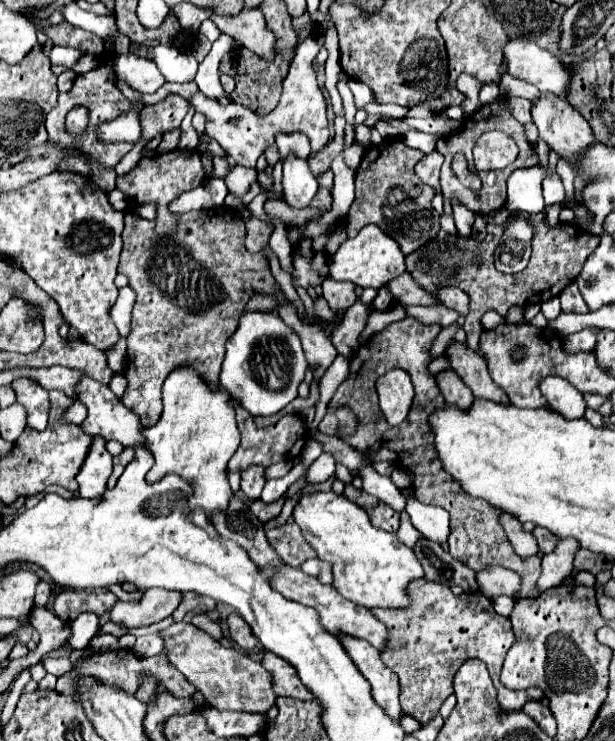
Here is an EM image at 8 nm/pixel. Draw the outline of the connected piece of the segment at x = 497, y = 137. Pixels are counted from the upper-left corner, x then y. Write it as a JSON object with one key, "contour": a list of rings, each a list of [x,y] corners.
{"contour":[[[490,130],[480,136],[473,149],[476,170],[500,170],[512,164],[518,156],[516,142],[500,130]]]}

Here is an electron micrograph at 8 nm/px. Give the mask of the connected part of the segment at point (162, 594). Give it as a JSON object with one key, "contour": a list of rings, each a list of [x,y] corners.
{"contour":[[[150,588],[136,602],[118,600],[110,612],[110,618],[114,622],[126,622],[126,626],[130,626],[130,628],[150,626],[154,622],[160,622],[160,620],[172,616],[172,612],[178,608],[180,600],[182,600],[180,592]]]}

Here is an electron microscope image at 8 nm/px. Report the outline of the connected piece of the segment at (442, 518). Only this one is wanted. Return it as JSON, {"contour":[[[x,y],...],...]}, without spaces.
{"contour":[[[415,497],[407,499],[406,512],[418,532],[434,542],[444,542],[448,538],[448,512],[436,506],[424,506]]]}

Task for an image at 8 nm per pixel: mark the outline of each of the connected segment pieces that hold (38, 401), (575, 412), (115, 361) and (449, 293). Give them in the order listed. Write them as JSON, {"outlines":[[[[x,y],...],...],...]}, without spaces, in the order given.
{"outlines":[[[[28,378],[14,380],[12,390],[16,392],[16,400],[28,412],[28,426],[34,430],[44,430],[48,424],[48,410],[50,410],[48,390],[40,388],[40,384]]],[[[548,376],[540,382],[540,390],[546,396],[548,404],[560,412],[564,418],[584,418],[586,412],[586,400],[584,396],[568,384],[564,378]]],[[[120,338],[118,344],[116,344],[116,348],[114,348],[114,350],[108,350],[106,354],[108,354],[110,368],[112,368],[116,374],[122,372],[124,366],[126,366],[126,340]]],[[[440,288],[438,290],[438,298],[444,306],[454,308],[458,314],[466,316],[468,314],[468,296],[460,290],[460,288]]]]}

